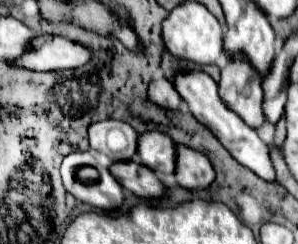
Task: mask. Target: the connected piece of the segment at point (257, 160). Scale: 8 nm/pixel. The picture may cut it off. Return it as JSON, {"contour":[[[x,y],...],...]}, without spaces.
{"contour":[[[185,69],[181,73],[175,75],[175,87],[179,91],[179,95],[185,99],[187,109],[193,113],[193,117],[203,123],[205,127],[211,129],[211,133],[223,143],[223,147],[245,167],[249,167],[253,173],[257,173],[259,177],[263,177],[265,181],[273,181],[275,179],[275,171],[271,169],[271,159],[269,159],[269,147],[259,139],[257,131],[251,129],[237,113],[233,113],[223,99],[217,93],[217,83],[203,71],[191,71]]]}

